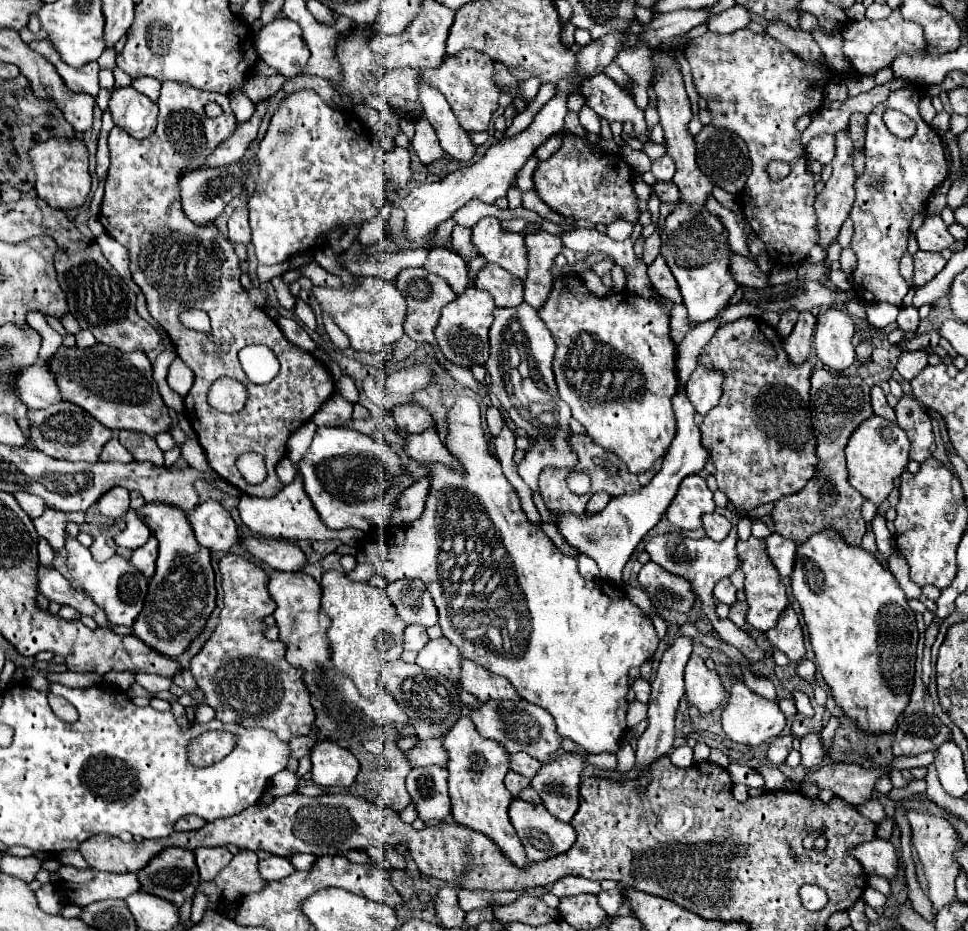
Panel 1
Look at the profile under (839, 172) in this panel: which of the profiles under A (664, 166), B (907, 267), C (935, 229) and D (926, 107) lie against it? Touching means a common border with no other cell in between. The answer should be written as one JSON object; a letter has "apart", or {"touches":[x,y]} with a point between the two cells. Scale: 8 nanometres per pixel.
{"A":"apart","B":"apart","C":"apart","D":"apart"}

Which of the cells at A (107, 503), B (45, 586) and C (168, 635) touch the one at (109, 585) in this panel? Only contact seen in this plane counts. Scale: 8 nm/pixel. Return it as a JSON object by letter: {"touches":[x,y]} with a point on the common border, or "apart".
{"A":"apart","B":{"touches":[93,601]},"C":{"touches":[143,604]}}

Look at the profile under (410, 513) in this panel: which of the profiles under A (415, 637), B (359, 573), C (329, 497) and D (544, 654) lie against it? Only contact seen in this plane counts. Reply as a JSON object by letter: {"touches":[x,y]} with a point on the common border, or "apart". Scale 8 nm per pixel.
{"A":"apart","B":"apart","C":{"touches":[397,498]},"D":{"touches":[424,501]}}

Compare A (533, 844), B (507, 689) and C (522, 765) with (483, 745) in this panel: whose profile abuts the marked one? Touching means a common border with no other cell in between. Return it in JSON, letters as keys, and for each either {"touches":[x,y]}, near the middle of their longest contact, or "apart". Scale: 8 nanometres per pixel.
{"A":{"touches":[516,831]},"B":"apart","C":{"touches":[509,761]}}

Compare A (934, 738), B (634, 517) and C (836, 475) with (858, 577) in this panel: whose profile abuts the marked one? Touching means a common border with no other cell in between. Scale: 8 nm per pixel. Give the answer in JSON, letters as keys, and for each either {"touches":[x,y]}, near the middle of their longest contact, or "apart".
{"A":{"touches":[896,720]},"B":"apart","C":{"touches":[835,531]}}

